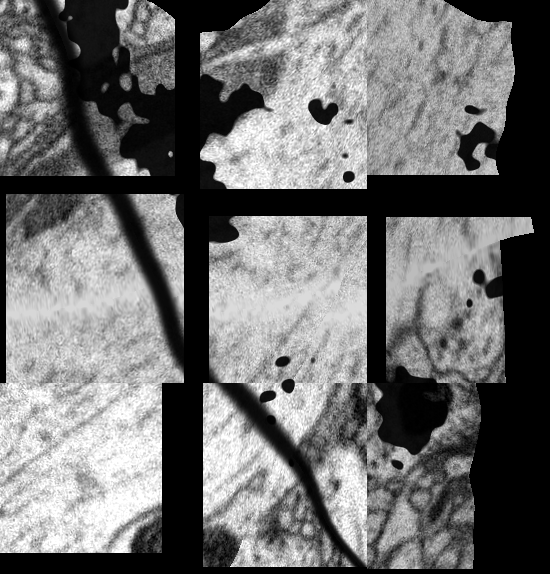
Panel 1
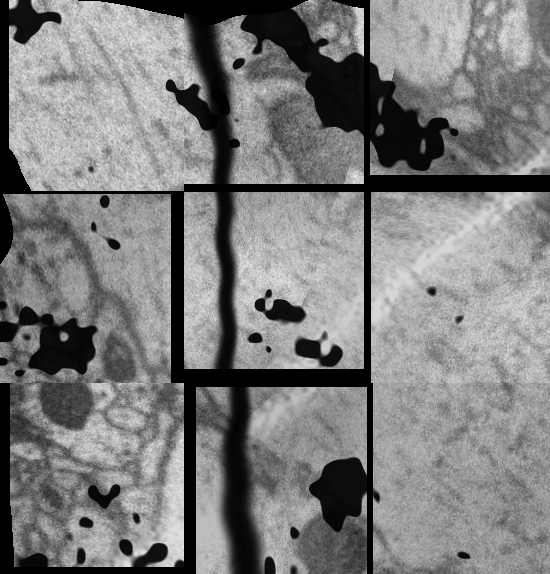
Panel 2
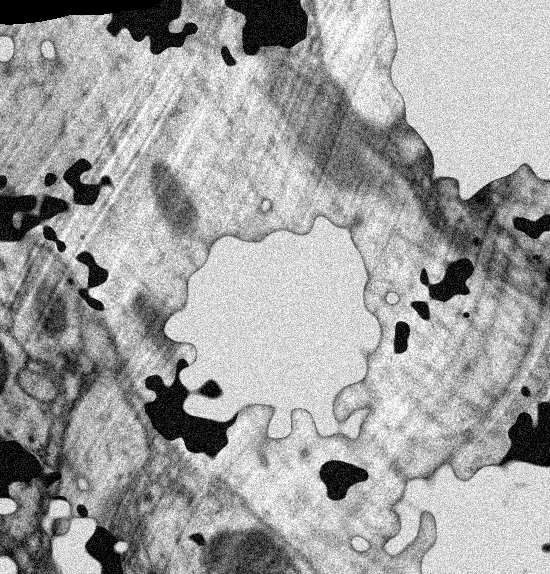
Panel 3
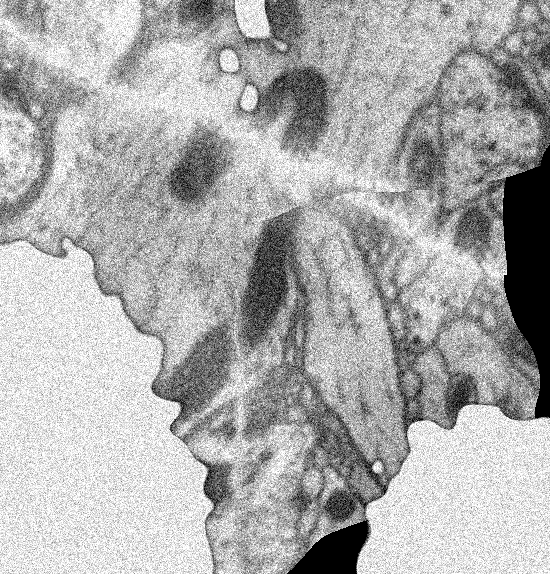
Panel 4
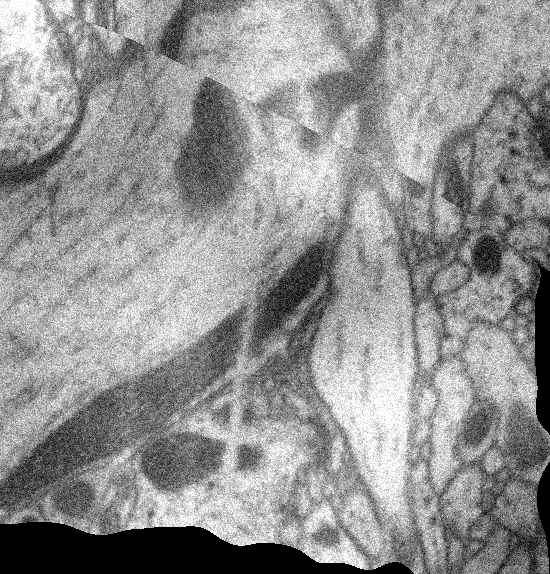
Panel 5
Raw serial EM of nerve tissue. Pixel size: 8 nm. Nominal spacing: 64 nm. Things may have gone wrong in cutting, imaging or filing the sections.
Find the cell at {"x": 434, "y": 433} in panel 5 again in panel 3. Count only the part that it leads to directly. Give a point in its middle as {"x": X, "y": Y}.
{"x": 21, "y": 514}

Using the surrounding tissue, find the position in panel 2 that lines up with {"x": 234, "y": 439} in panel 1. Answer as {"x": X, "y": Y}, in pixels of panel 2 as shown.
{"x": 341, "y": 436}

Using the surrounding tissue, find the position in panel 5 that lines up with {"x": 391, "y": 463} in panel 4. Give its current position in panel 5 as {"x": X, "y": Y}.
{"x": 393, "y": 500}

